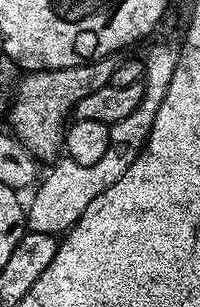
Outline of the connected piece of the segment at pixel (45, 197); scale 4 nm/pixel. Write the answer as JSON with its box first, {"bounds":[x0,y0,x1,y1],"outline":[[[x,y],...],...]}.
{"bounds":[26,43,180,237],"outline":[[[155,43],[148,49],[143,60],[143,96],[141,105],[129,117],[121,117],[121,121],[110,124],[111,140],[109,150],[93,165],[77,165],[77,161],[66,157],[54,164],[51,172],[42,176],[41,182],[34,188],[31,203],[26,204],[28,228],[37,233],[49,233],[59,237],[71,230],[71,226],[89,209],[89,201],[93,197],[105,193],[113,181],[118,181],[125,174],[125,169],[137,161],[137,157],[147,146],[147,138],[153,129],[153,121],[157,117],[157,109],[161,109],[161,101],[165,101],[165,93],[169,93],[169,81],[173,81],[173,73],[177,69],[180,44]]]}

